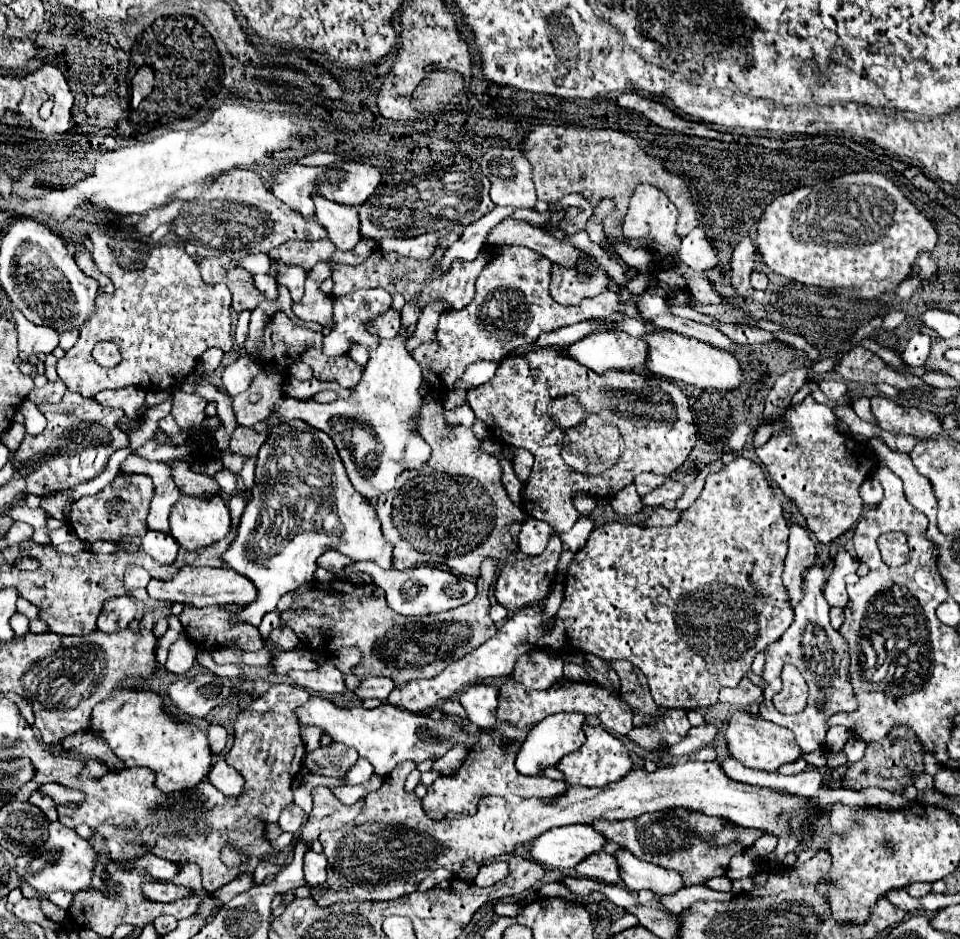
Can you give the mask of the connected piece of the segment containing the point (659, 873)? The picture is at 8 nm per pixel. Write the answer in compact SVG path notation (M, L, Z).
M620 851L616 855L616 859L620 859L620 865L622 865L620 875L622 875L624 885L630 891L646 889L646 891L652 891L658 899L662 899L684 887L682 877L672 869L664 869L654 863L640 861L634 855L630 855L628 851Z

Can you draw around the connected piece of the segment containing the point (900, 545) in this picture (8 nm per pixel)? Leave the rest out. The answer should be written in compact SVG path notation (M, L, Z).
M904 533L880 535L878 547L882 553L882 561L890 567L898 567L900 563L908 561L908 541L904 539Z

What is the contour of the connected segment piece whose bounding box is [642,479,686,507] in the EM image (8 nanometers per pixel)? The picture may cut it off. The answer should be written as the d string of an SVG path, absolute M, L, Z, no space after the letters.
M666 479L658 489L654 489L652 493L648 493L646 497L642 497L646 507L660 507L666 501L678 501L684 495L686 485L674 481L674 479Z

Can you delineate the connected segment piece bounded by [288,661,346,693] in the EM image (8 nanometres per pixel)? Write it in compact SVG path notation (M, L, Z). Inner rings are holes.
M330 661L320 665L316 671L290 671L288 675L294 679L296 685L312 689L316 693L336 693L338 687L346 687L342 673Z

